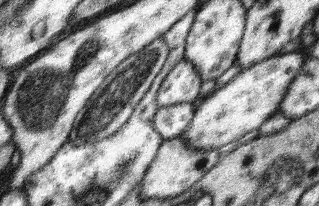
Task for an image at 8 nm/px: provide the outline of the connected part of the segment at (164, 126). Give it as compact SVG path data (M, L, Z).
M194 102L161 107L153 120L157 133L164 141L180 137L193 119L195 111Z

